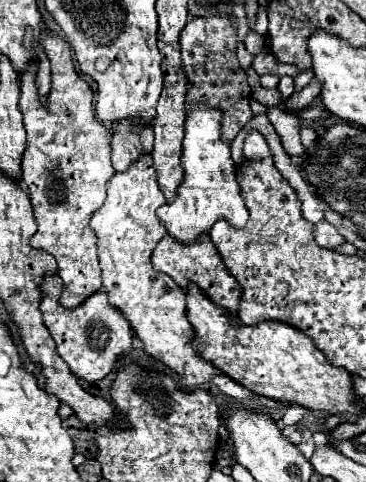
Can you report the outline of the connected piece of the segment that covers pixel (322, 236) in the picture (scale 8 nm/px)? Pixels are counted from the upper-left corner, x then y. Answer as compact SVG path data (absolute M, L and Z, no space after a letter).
M328 221L316 223L314 231L316 231L316 243L318 243L320 247L326 247L326 249L336 249L338 245L342 245L342 243L346 241Z

